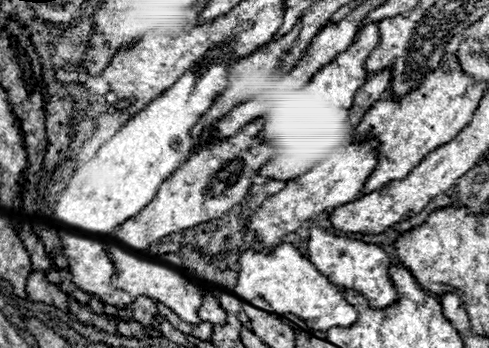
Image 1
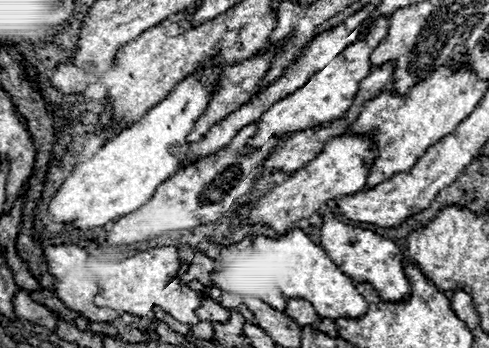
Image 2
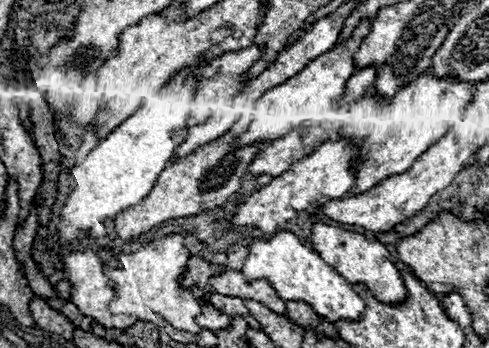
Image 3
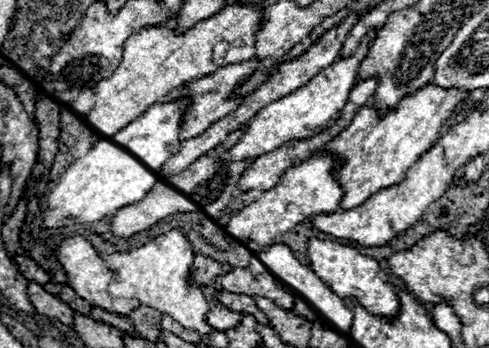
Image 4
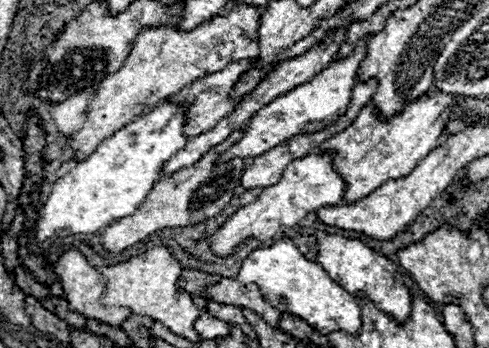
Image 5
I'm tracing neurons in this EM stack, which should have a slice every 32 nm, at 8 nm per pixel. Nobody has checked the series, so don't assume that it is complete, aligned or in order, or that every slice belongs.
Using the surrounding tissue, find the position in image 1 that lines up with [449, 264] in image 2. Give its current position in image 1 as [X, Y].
[440, 269]

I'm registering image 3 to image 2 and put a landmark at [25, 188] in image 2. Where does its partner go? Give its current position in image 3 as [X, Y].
[39, 195]

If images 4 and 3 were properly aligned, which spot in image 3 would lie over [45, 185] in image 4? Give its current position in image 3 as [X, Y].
[53, 203]

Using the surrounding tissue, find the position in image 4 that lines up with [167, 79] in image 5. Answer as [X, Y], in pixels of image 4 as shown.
[157, 84]

